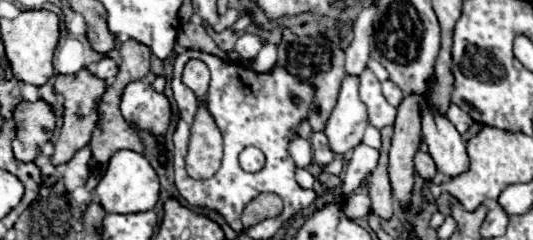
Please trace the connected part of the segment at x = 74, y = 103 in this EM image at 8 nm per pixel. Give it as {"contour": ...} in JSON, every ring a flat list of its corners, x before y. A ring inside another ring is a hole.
{"contour":[[87,68,75,72,75,74,59,74,57,76,57,82,55,82,55,92,63,94,65,98,65,114,63,114,63,126,61,126,61,134,59,134,59,140,57,140,57,146,55,146,55,154,53,154,53,164,63,164,67,160,71,160,71,156,85,148,91,140,91,134,97,126,97,120,99,120,99,114,97,114,97,106,99,106,99,100,105,92,107,84,105,80,97,78,95,74,91,74]]}

